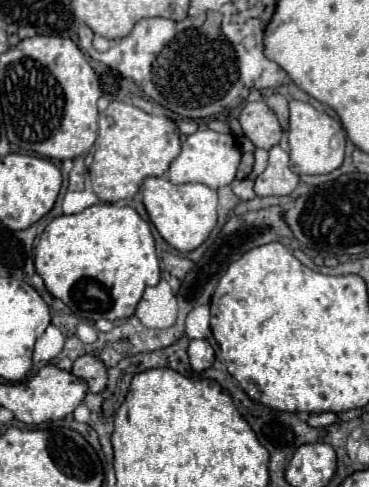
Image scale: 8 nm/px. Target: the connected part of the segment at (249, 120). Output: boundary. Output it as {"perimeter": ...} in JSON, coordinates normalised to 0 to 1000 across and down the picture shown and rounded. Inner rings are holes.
{"perimeter":[[[715,207],[667,211],[650,232],[650,257],[661,277],[705,306],[732,306],[753,298],[764,281],[764,261]]]}

